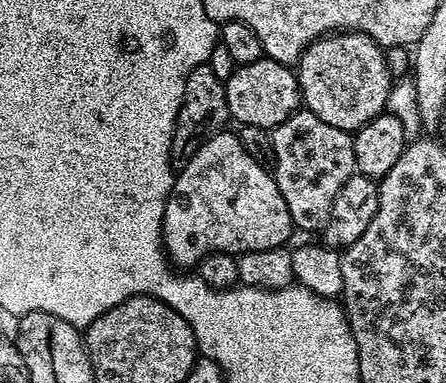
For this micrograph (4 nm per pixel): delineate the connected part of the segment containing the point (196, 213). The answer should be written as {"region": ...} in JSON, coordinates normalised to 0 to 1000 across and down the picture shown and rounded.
{"region":[[[498,337],[442,392],[415,436],[395,449],[388,501],[370,538],[361,619],[381,689],[397,702],[433,702],[475,655],[534,668],[549,655],[639,645],[648,611],[659,611],[659,603],[652,556],[643,556],[643,525],[635,525],[635,504],[626,504],[605,439],[563,410],[525,345],[520,352],[513,337]]]}

